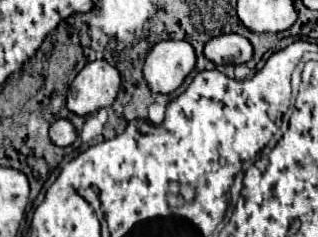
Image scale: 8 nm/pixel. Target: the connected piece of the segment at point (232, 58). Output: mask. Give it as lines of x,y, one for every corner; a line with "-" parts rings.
222,34
204,46
204,56
216,66
238,66
252,58
252,44
240,34

